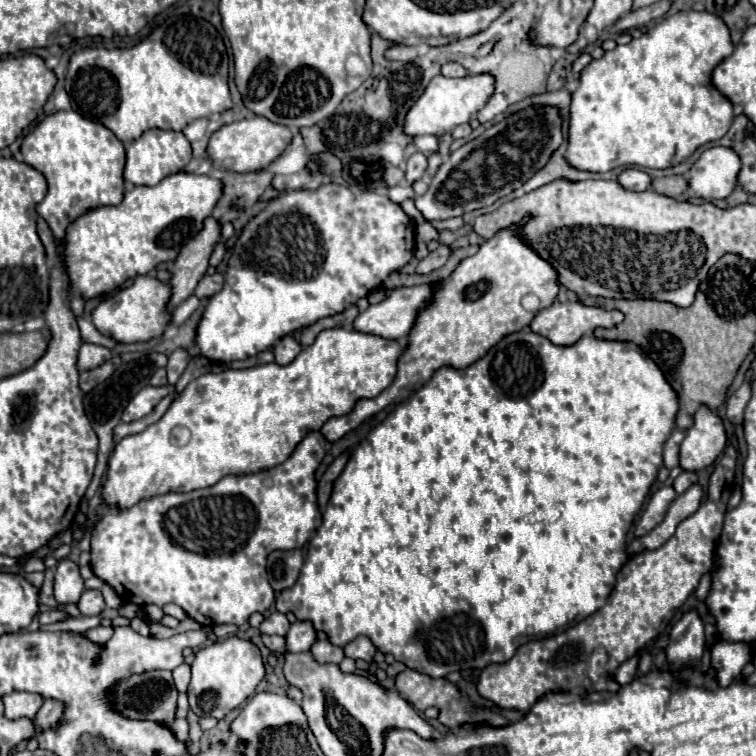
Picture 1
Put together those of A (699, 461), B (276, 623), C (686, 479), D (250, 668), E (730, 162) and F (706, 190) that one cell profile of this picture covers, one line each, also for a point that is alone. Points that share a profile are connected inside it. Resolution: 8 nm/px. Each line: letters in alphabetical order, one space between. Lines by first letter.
A
B
C
D
E F

